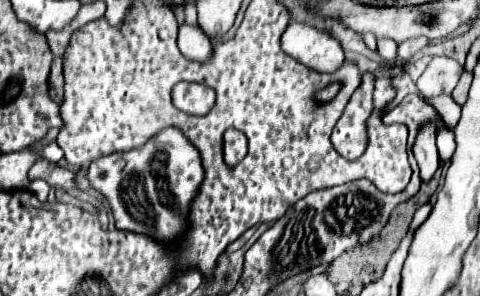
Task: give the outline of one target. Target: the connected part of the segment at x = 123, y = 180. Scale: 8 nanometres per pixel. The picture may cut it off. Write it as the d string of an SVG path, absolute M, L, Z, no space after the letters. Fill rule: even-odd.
M169 127L139 149L93 161L87 179L91 187L109 201L119 229L141 231L163 241L173 241L183 235L187 227L187 209L203 179L203 167L197 149L183 137L181 129Z

